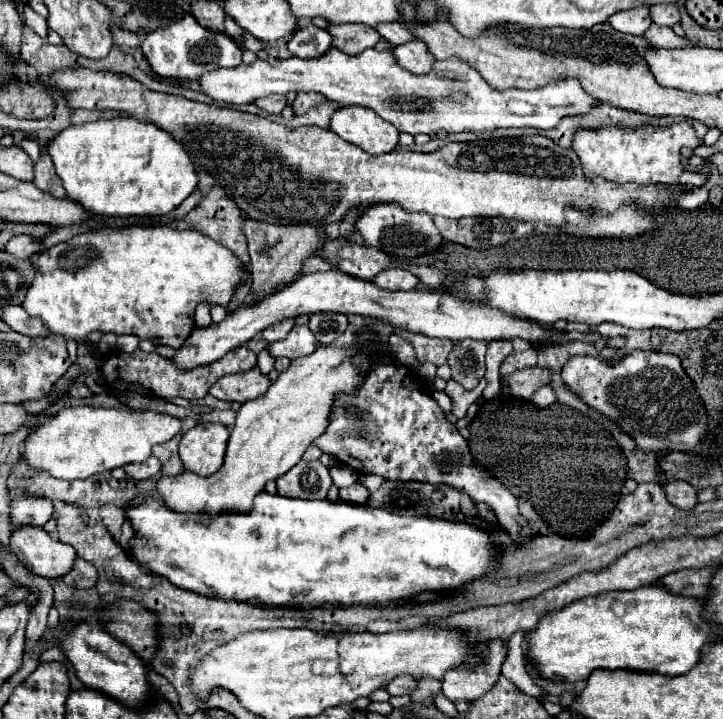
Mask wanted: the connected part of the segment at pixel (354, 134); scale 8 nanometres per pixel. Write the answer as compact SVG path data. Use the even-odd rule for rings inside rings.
M341 107L331 117L331 131L341 139L365 149L369 155L383 155L397 147L399 131L367 107Z

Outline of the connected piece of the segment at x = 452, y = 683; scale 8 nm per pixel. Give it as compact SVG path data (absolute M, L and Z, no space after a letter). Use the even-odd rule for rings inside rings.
M485 641L485 653L489 653L489 661L485 665L477 665L477 669L449 669L443 677L443 695L453 703L463 699L467 703L485 695L499 679L501 665L507 655L507 641Z

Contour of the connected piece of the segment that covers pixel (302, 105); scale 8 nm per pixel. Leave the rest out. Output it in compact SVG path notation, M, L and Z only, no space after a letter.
M301 91L301 93L297 93L297 97L295 97L295 101L293 101L291 107L293 107L293 111L297 115L303 115L305 111L309 111L313 105L317 105L321 101L325 101L325 97L321 97L319 93L313 93L313 91L305 93L305 91Z

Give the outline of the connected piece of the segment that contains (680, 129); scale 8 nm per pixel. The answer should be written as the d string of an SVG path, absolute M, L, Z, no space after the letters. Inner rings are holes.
M675 123L667 129L627 129L627 127L607 127L607 129L581 129L575 133L573 151L579 155L585 175L599 175L607 181L625 185L673 185L683 187L685 191L693 191L707 183L707 175L691 173L681 167L681 149L697 147L699 139L695 129L689 123Z

